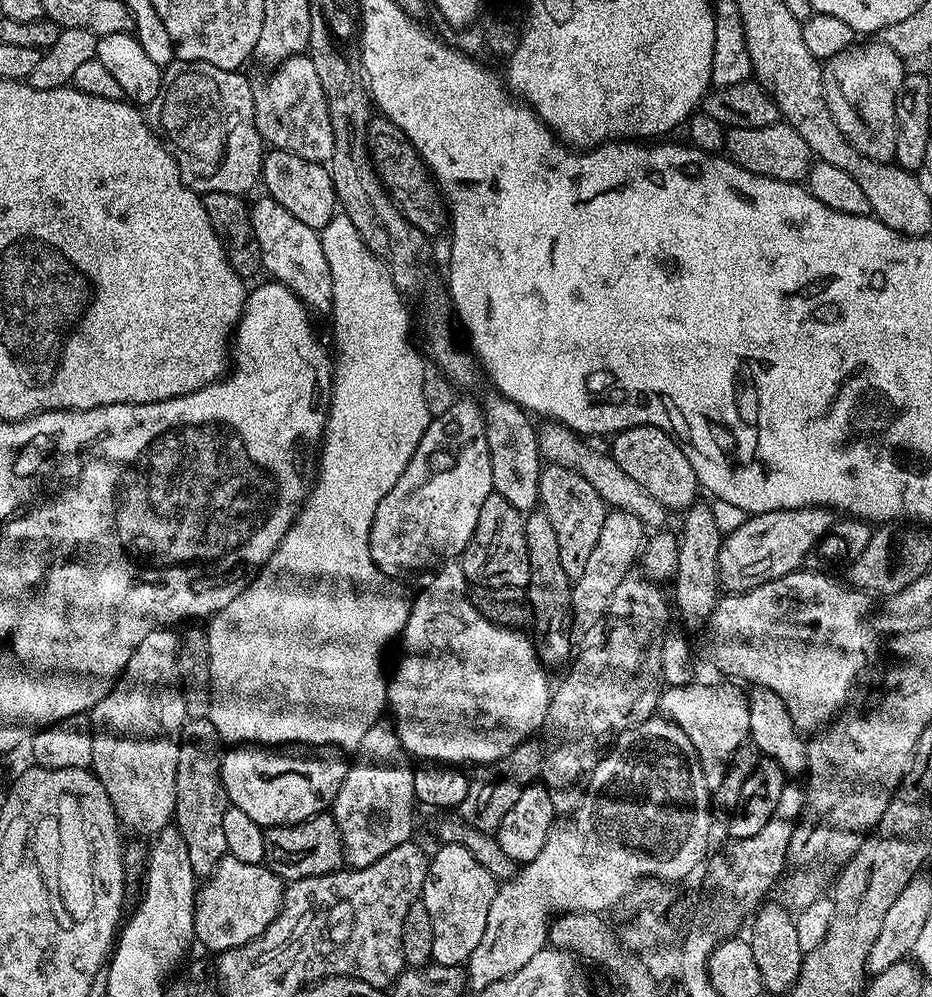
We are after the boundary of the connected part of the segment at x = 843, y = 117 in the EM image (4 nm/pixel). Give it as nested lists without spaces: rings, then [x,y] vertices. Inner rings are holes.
[[[862,44],[823,61],[824,97],[844,137],[866,158],[888,162],[896,154],[894,106],[906,75],[905,61],[889,44]]]

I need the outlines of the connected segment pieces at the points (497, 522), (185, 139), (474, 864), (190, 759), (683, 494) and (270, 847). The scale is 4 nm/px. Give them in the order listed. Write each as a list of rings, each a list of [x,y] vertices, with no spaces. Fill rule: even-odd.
[[[492,491],[486,502],[482,502],[482,510],[478,510],[478,526],[474,526],[474,534],[466,550],[458,558],[469,585],[527,589],[530,582],[530,558],[526,550],[524,521],[522,513],[510,506],[510,502],[502,498],[502,494]]]
[[[175,59],[163,69],[158,95],[146,105],[149,128],[174,158],[182,182],[195,192],[244,196],[261,179],[266,145],[255,126],[252,85],[244,74]]]
[[[441,843],[439,847],[436,853],[431,853],[428,861],[428,877],[422,893],[430,922],[434,925],[432,958],[442,966],[464,966],[467,965],[470,954],[474,954],[474,946],[482,942],[482,934],[486,934],[486,914],[490,914],[490,902],[494,902],[496,897],[498,880],[489,874],[482,862],[478,862],[478,858],[474,858],[474,854],[470,854],[470,850],[466,850],[466,846]]]
[[[207,716],[185,720],[180,738],[174,827],[180,831],[186,842],[186,851],[194,874],[198,878],[208,878],[222,857],[228,855],[226,834],[222,831],[222,814],[226,814],[230,806],[220,781],[222,741],[218,730],[214,730],[214,722]]]
[[[639,424],[615,433],[610,443],[610,455],[623,473],[630,474],[634,482],[638,482],[638,486],[642,486],[642,490],[646,490],[650,498],[658,498],[664,508],[687,510],[697,503],[696,492],[701,491],[701,486],[696,481],[696,471],[686,454],[682,454],[680,445],[676,443],[671,432],[664,432],[649,424]]]
[[[331,814],[311,816],[297,824],[281,824],[265,831],[266,854],[264,864],[285,882],[325,876],[337,871],[345,863],[344,843],[340,840],[340,831],[336,819]]]

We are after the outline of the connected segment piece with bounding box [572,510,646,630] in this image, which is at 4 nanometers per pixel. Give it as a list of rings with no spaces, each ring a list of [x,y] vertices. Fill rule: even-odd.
[[[609,511],[602,522],[602,534],[598,534],[598,546],[594,546],[586,562],[586,571],[572,584],[572,619],[577,629],[595,629],[609,615],[614,590],[618,590],[618,582],[629,579],[628,571],[635,560],[637,563],[641,559],[645,543],[645,526],[634,514]]]

